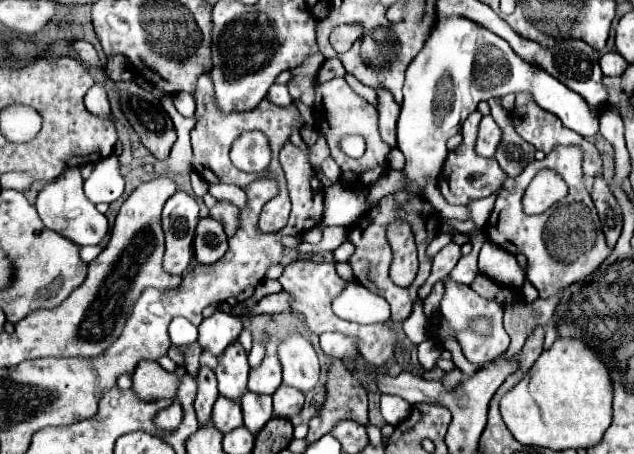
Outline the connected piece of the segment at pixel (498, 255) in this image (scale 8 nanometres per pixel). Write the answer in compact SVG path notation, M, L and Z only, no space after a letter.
M485 242L479 252L479 270L485 272L485 276L495 278L495 282L501 282L505 286L521 288L525 282L525 272L517 264L515 256L501 250L493 242Z

